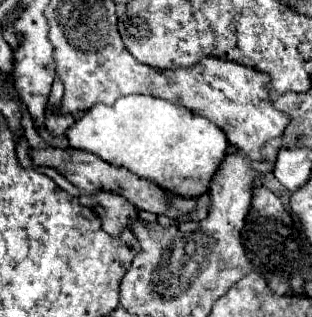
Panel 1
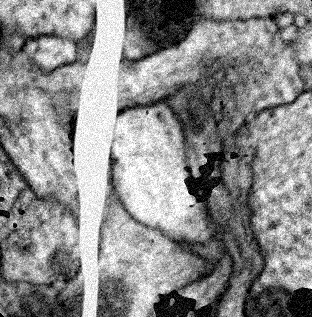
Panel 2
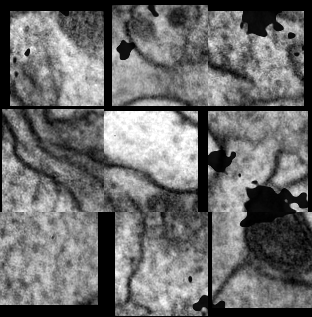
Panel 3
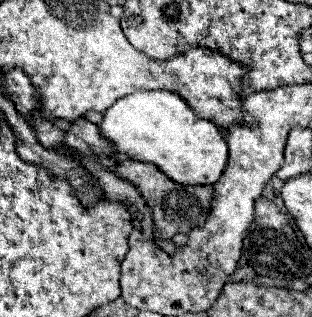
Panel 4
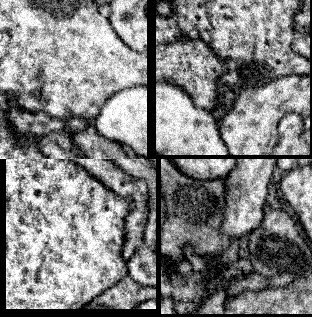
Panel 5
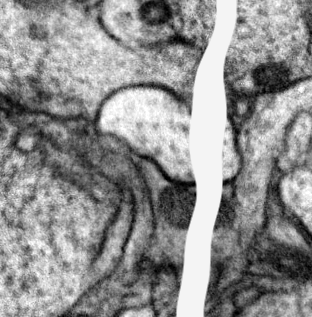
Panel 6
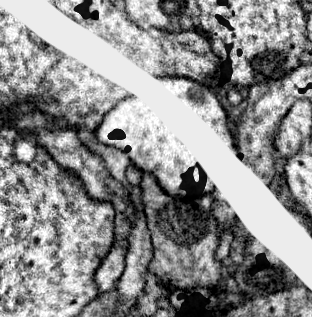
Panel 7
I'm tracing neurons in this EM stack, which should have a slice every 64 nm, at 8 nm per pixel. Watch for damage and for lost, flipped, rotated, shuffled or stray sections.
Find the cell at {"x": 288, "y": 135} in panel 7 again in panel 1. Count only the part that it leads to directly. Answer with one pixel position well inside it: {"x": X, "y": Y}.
{"x": 294, "y": 166}

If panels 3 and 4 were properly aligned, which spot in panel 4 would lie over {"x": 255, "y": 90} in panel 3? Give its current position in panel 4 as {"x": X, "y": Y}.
{"x": 263, "y": 79}

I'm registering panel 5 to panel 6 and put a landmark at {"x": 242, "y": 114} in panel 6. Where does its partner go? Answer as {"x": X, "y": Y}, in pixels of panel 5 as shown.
{"x": 224, "y": 110}

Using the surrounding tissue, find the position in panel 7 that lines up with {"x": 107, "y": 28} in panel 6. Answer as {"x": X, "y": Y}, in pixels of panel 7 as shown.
{"x": 133, "y": 18}

